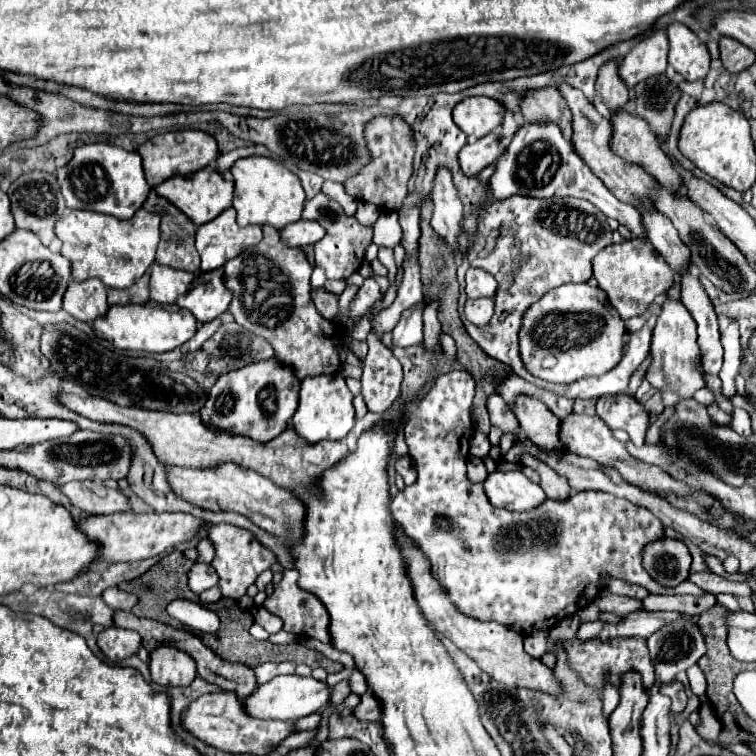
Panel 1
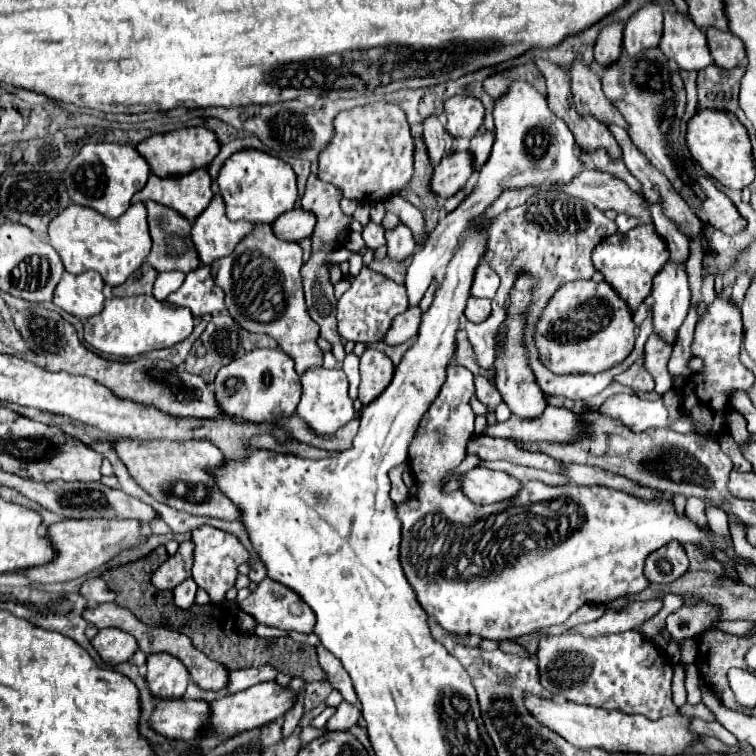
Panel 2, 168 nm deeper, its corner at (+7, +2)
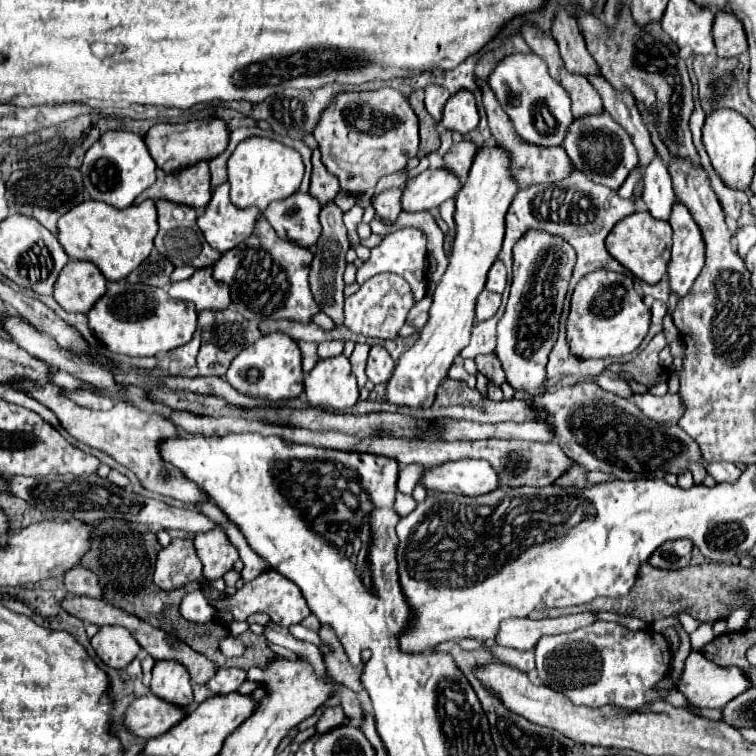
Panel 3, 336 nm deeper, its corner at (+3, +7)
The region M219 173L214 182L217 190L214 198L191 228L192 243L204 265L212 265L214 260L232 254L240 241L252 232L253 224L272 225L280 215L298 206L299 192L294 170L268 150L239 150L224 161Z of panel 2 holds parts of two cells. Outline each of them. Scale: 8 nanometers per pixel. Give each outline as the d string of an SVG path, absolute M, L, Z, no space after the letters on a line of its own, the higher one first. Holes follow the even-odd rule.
M254 148L239 150L224 161L219 172L218 179L214 182L217 192L224 199L226 217L231 222L247 220L253 224L266 223L272 225L280 215L293 210L298 206L298 185L297 176L292 167L268 150L260 151Z
M216 191L209 206L196 218L191 228L191 240L201 264L212 265L214 260L232 254L253 228L247 220L228 220L224 199Z

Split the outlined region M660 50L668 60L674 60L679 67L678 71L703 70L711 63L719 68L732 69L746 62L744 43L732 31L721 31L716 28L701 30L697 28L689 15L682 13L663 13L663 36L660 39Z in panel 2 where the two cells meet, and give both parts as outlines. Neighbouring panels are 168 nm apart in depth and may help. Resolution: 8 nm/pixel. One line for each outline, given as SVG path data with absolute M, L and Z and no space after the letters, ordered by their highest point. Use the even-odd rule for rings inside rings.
M663 13L663 36L660 50L674 60L678 71L703 70L713 63L704 30L697 28L689 15Z
M716 28L705 30L713 64L719 68L732 69L746 62L744 43L732 31L721 31Z

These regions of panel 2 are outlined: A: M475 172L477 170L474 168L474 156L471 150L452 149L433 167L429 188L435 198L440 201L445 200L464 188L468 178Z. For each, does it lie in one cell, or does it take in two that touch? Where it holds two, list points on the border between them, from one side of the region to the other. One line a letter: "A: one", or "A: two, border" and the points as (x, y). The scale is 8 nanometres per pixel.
A: one

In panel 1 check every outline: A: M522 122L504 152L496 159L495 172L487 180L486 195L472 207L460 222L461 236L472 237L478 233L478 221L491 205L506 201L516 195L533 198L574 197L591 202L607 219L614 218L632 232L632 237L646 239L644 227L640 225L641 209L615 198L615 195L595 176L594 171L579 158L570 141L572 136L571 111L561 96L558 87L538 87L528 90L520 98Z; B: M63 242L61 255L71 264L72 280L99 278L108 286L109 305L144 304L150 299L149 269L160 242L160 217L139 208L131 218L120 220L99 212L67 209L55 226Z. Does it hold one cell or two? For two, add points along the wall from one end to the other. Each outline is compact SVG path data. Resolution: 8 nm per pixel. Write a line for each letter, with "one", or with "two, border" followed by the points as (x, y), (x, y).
A: two, border (522, 122), (536, 120), (545, 116), (548, 117), (559, 126), (562, 133), (569, 139)
B: two, border (148, 272), (145, 272), (128, 287), (110, 287), (108, 289)

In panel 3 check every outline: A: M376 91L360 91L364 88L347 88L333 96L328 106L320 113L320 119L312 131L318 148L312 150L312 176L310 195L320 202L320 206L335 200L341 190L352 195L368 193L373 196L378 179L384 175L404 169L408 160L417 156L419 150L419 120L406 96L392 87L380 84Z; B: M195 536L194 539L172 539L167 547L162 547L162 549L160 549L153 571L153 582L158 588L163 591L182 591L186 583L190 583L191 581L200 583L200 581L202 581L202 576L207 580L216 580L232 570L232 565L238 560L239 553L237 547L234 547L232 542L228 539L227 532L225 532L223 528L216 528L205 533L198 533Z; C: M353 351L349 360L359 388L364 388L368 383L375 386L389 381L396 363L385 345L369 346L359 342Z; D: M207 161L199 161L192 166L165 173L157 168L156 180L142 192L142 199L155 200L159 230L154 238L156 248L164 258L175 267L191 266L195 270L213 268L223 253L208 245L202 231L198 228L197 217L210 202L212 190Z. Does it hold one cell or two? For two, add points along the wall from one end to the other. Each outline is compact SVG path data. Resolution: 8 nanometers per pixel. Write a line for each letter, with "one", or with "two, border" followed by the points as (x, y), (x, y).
A: two, border (318, 147), (321, 162), (336, 177), (341, 189)
B: two, border (193, 539), (192, 542), (200, 562), (202, 575)
C: two, border (370, 346), (364, 367), (368, 382)
D: two, border (155, 200), (165, 199), (176, 203), (188, 204), (198, 213)

